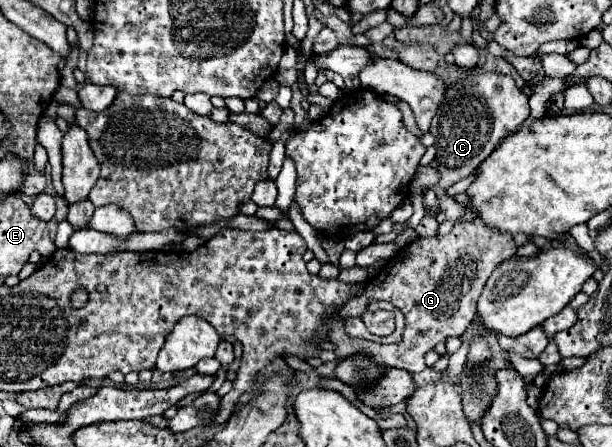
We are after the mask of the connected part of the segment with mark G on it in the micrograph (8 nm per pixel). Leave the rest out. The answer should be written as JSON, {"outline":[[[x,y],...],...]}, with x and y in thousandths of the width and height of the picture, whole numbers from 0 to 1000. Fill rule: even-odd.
{"outline":[[[783,492],[743,501],[724,532],[675,537],[668,550],[655,555],[613,622],[600,631],[596,658],[580,662],[557,694],[557,707],[587,707],[596,698],[603,671],[642,676],[662,702],[658,765],[645,774],[623,774],[600,761],[570,756],[557,734],[554,707],[551,725],[544,725],[538,738],[538,761],[551,770],[551,801],[593,787],[603,792],[613,814],[636,814],[639,823],[658,823],[672,837],[694,828],[691,796],[708,783],[714,765],[727,765],[734,752],[753,752],[760,743],[760,734],[776,716],[786,640],[796,631],[809,595],[838,577],[842,568],[845,546],[838,541],[838,528],[806,519]]]}

